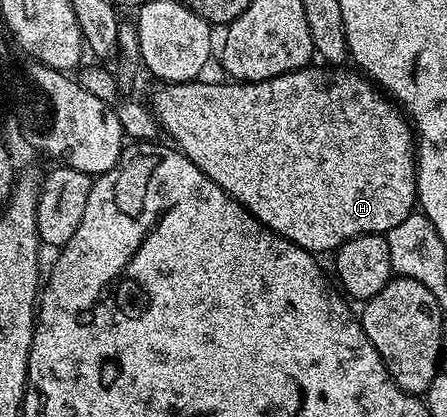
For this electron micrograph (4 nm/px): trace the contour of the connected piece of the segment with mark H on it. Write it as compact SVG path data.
M304 67L295 69L292 73L277 75L264 81L249 81L246 83L227 83L231 85L210 85L204 79L184 81L182 83L167 83L155 93L155 98L149 101L154 115L164 134L172 137L170 140L177 146L178 152L185 154L193 164L213 183L217 183L225 192L238 201L254 215L259 222L267 225L275 233L285 239L297 243L310 253L322 255L323 252L334 251L344 241L360 237L366 233L386 235L391 228L411 215L417 205L415 196L415 139L413 126L402 109L376 87L364 74L350 71L347 67Z

